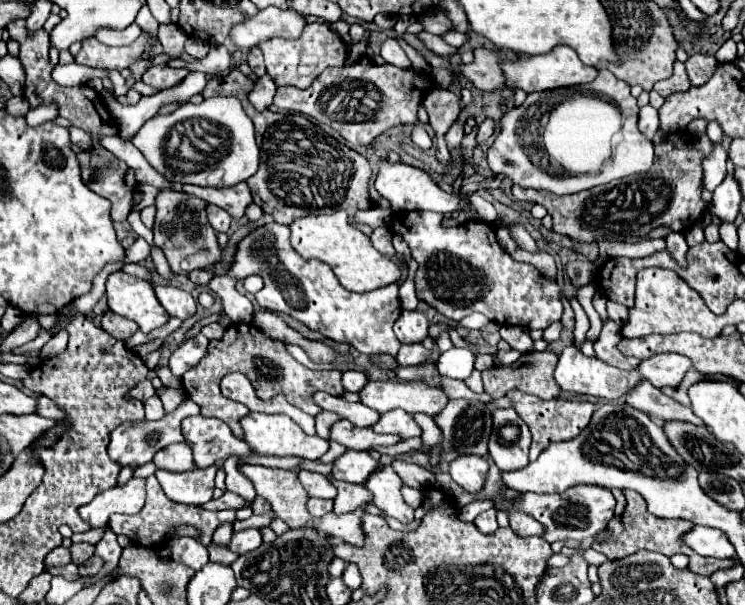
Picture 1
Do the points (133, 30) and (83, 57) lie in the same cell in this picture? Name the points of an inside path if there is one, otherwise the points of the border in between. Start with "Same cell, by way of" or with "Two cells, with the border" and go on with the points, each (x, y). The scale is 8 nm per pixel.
Two cells, with the border (94, 37), (97, 38), (101, 43), (104, 43), (108, 46), (127, 46), (133, 43), (135, 39), (138, 39), (139, 35), (141, 35), (142, 32)

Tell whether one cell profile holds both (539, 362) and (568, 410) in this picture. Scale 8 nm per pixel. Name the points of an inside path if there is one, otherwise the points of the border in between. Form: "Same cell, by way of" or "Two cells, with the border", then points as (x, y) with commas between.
Two cells, with the border (506, 397), (508, 392), (519, 390), (523, 391), (523, 393), (536, 395), (544, 400), (558, 398)

